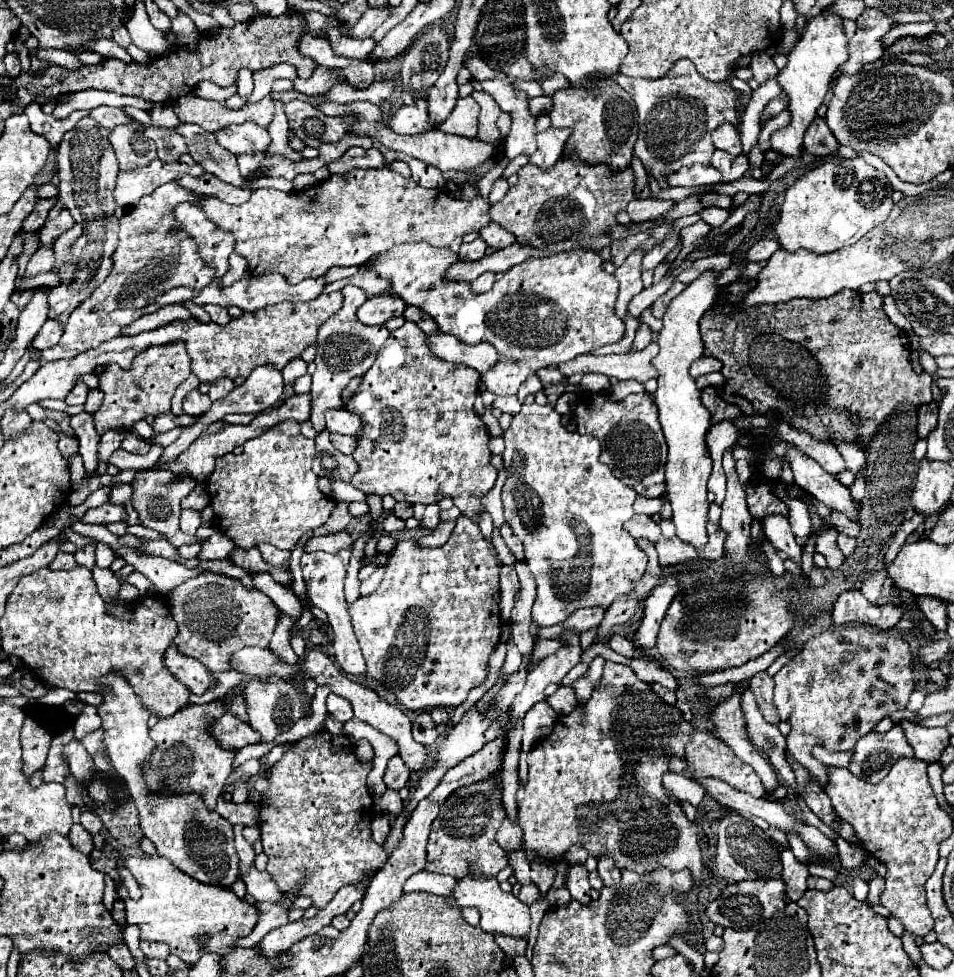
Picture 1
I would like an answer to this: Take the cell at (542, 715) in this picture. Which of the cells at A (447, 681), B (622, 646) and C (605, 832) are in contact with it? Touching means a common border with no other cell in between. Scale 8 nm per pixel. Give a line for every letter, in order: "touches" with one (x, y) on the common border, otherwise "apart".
A: apart
B: apart
C: touches (533, 747)

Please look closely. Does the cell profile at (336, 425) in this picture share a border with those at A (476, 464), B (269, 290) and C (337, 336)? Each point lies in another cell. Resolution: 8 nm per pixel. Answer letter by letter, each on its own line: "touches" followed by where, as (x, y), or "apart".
A: touches (357, 416)
B: apart
C: touches (326, 410)

